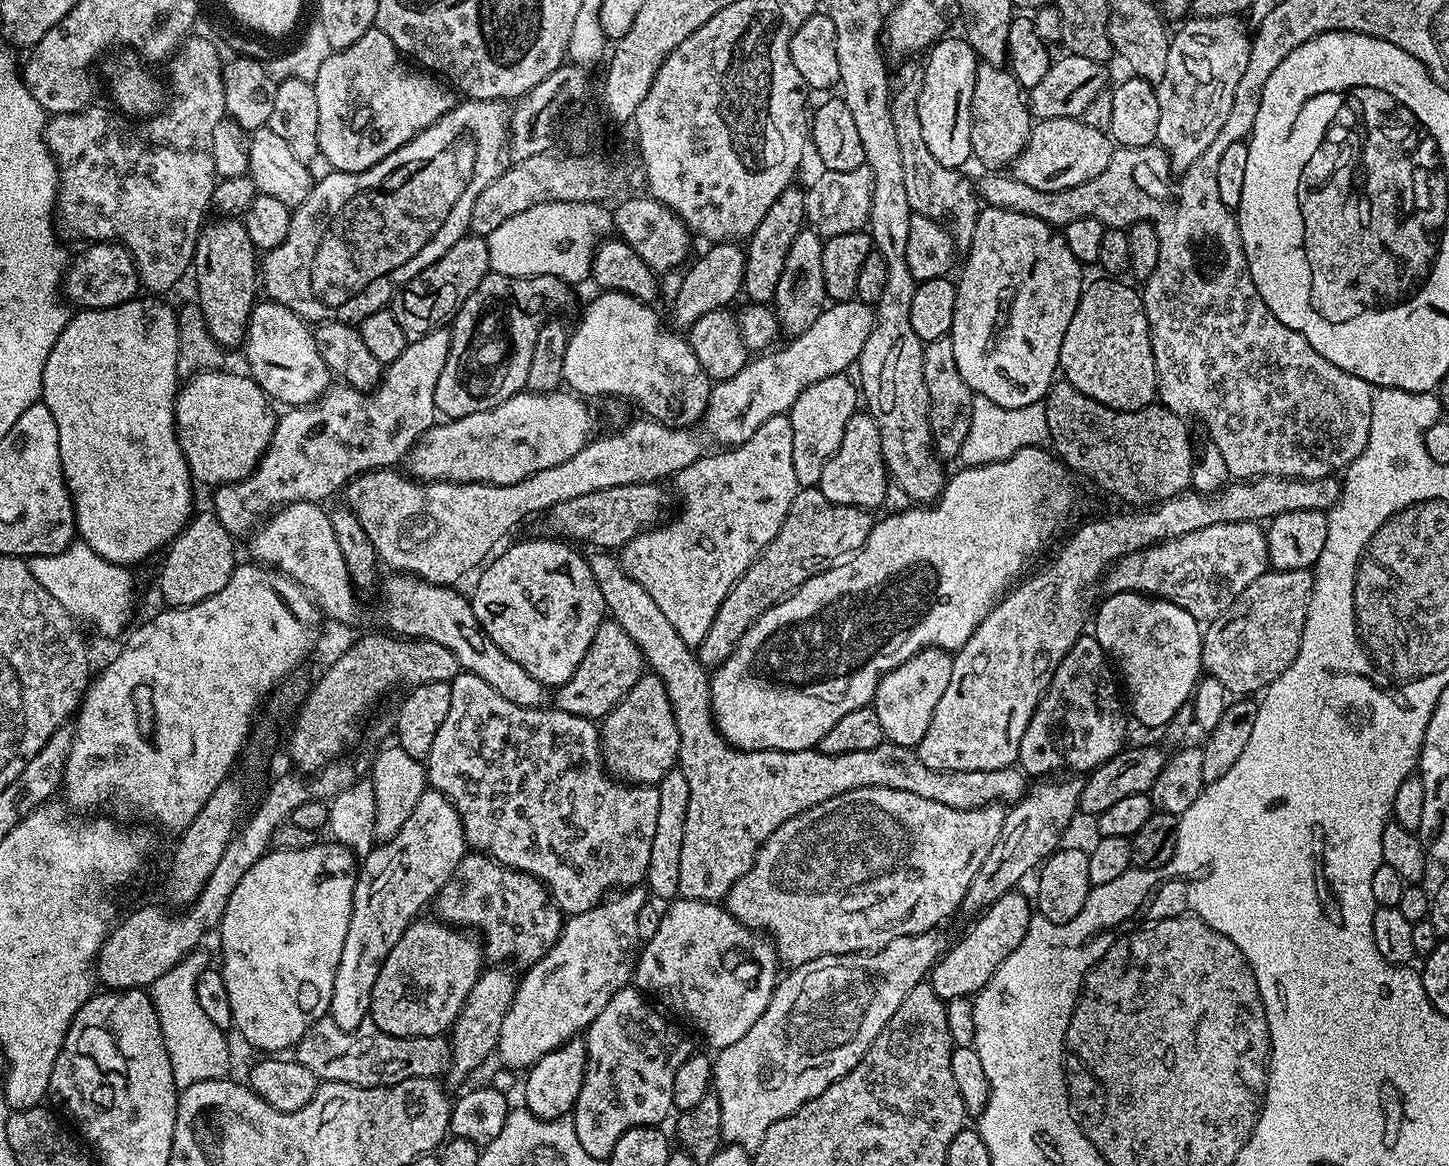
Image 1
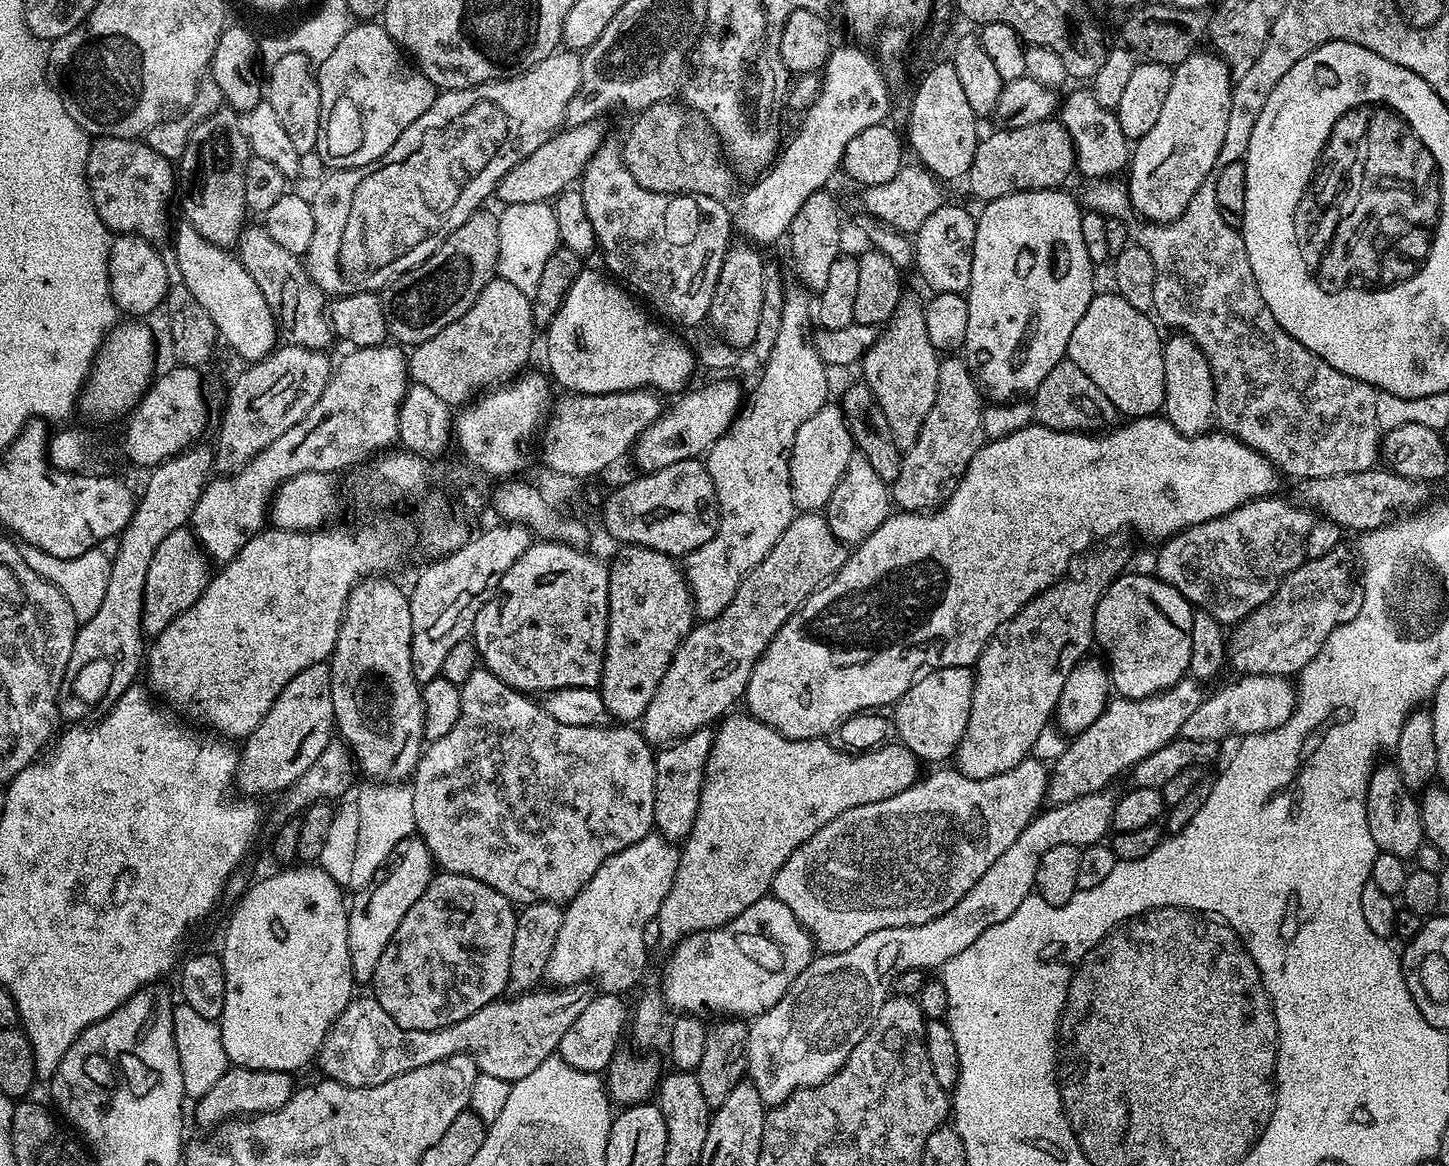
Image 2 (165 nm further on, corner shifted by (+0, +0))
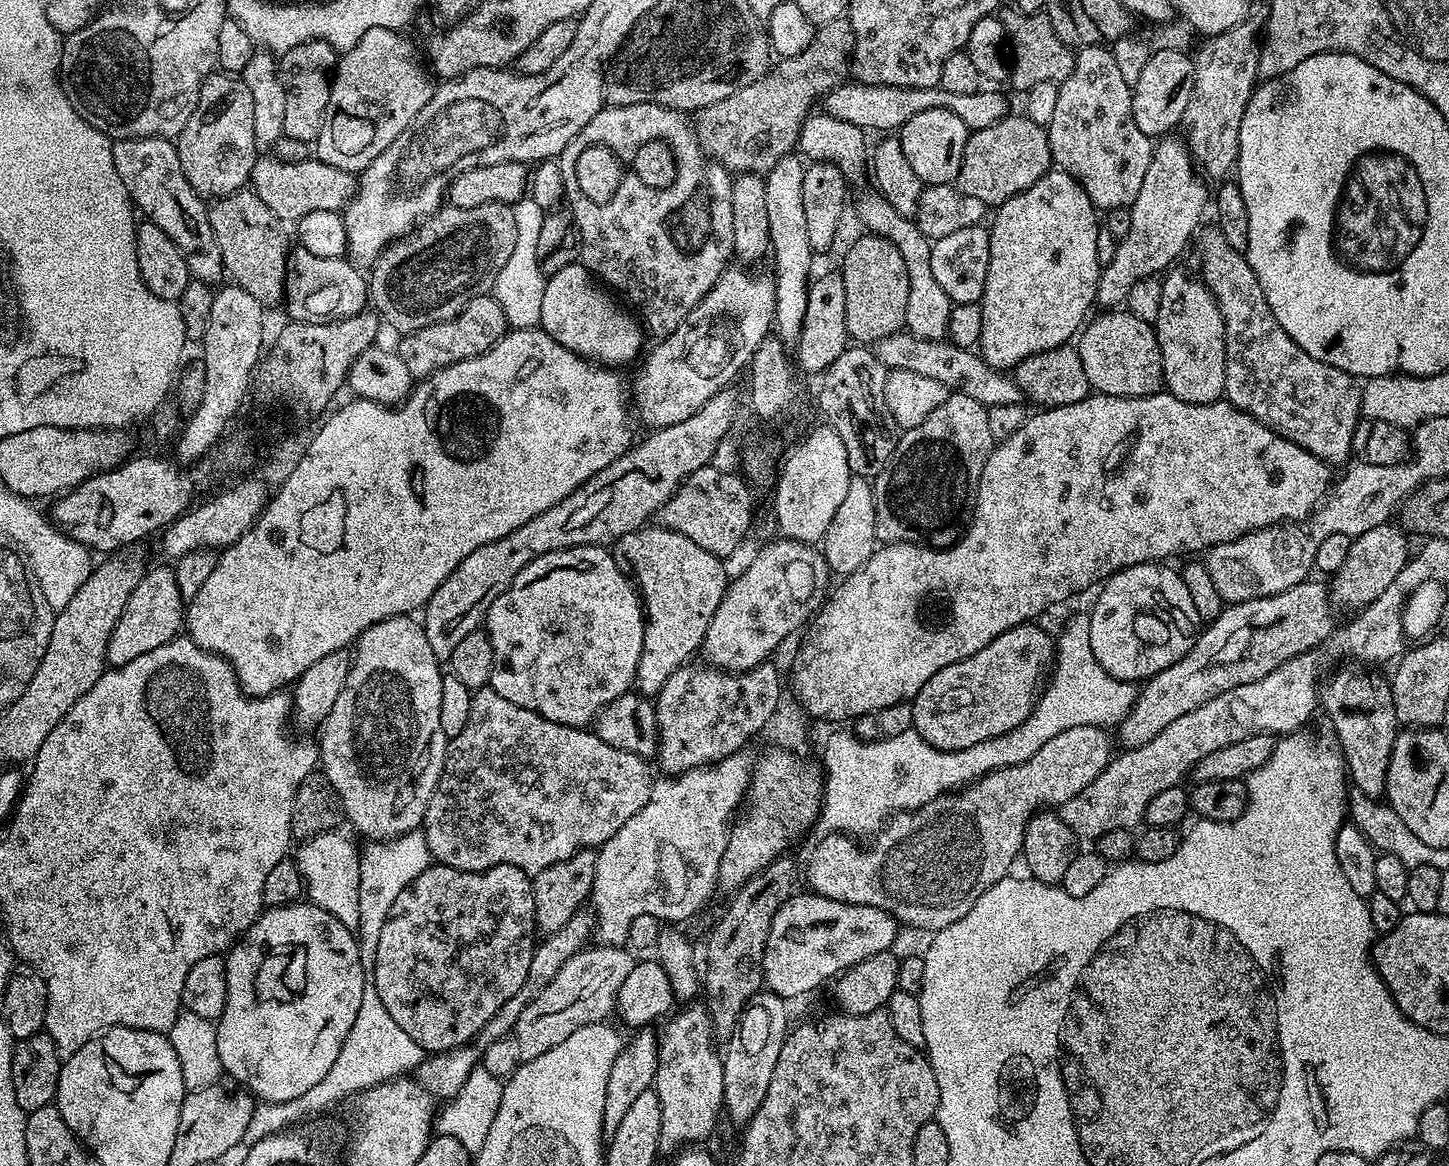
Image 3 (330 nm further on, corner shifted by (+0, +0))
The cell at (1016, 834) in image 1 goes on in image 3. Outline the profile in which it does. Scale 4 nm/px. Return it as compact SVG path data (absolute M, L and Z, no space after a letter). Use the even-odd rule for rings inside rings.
M1315 578L1304 580L1298 586L1273 596L1228 604L1220 611L1218 618L1211 621L1197 635L1194 646L1190 646L1190 650L1181 660L1143 681L1142 687L1137 691L1131 712L1118 725L1123 747L1137 748L1158 738L1158 734L1162 734L1162 730L1166 730L1170 722L1182 718L1182 714L1190 714L1190 710L1198 710L1198 706L1218 698L1218 694L1226 694L1226 690L1246 686L1246 682L1258 682L1258 678L1266 678L1266 674L1282 666L1282 662L1323 644L1338 627L1335 610L1337 611L1330 595L1329 585L1319 584Z

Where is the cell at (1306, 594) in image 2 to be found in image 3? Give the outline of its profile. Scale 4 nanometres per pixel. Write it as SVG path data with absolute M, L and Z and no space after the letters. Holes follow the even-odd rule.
M1392 522L1374 526L1374 530L1366 530L1366 534L1355 537L1346 554L1346 562L1342 562L1340 569L1331 577L1330 595L1333 601L1352 610L1365 608L1374 602L1374 598L1378 598L1378 594L1382 594L1382 590L1398 578L1398 570L1402 570L1410 559L1407 539L1409 537L1404 529Z

